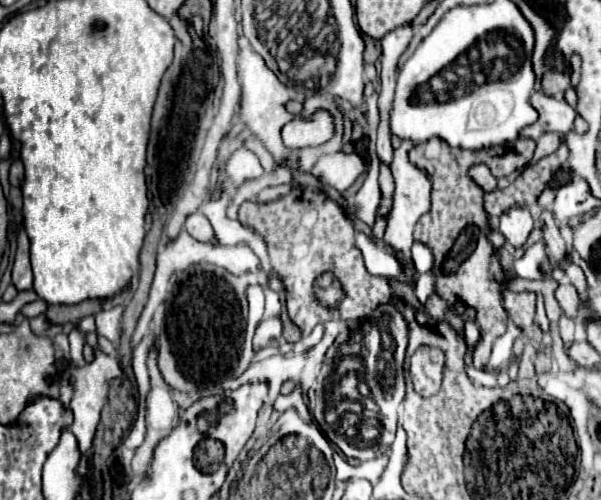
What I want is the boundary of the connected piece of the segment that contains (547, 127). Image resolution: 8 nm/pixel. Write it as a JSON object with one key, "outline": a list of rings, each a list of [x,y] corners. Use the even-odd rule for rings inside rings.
{"outline":[[[535,91],[531,95],[531,105],[535,107],[535,111],[539,113],[539,119],[525,127],[521,131],[521,137],[529,137],[529,139],[539,139],[543,133],[553,131],[553,133],[569,133],[573,127],[573,119],[575,119],[575,109],[567,103],[560,101],[560,98],[549,97],[543,95],[541,91]]]}

